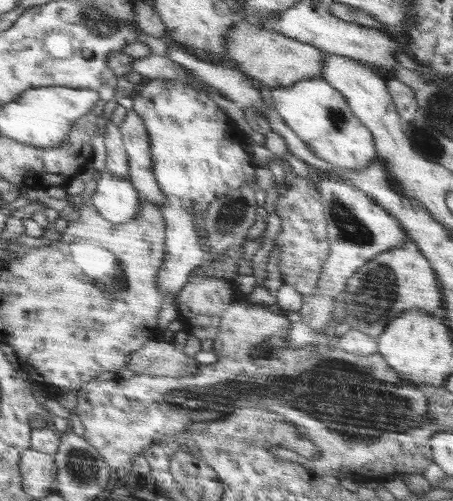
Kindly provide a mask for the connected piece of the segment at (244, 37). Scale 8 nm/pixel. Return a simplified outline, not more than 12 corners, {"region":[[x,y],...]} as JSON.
{"region":[[237,20],[226,43],[266,87],[323,78],[327,53]]}

